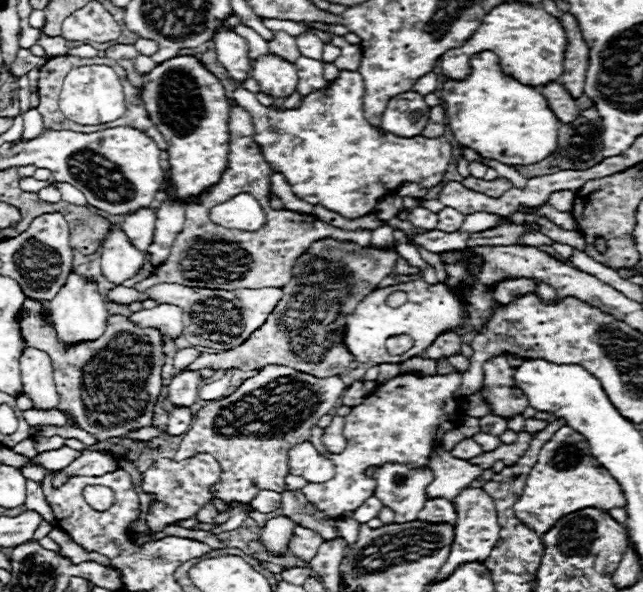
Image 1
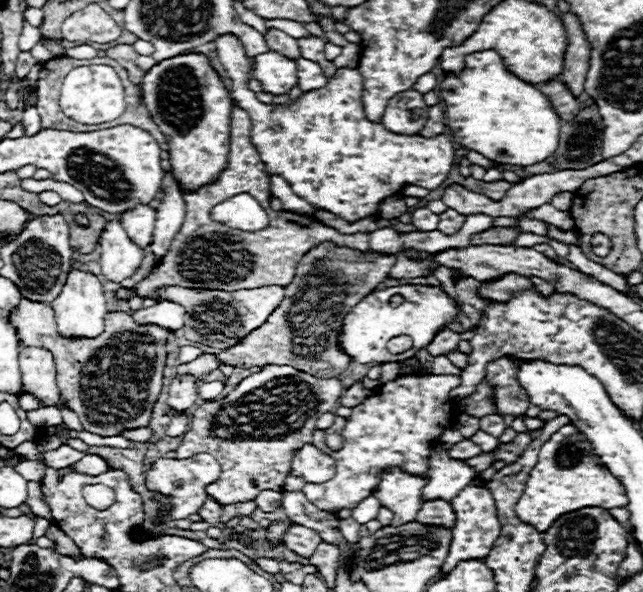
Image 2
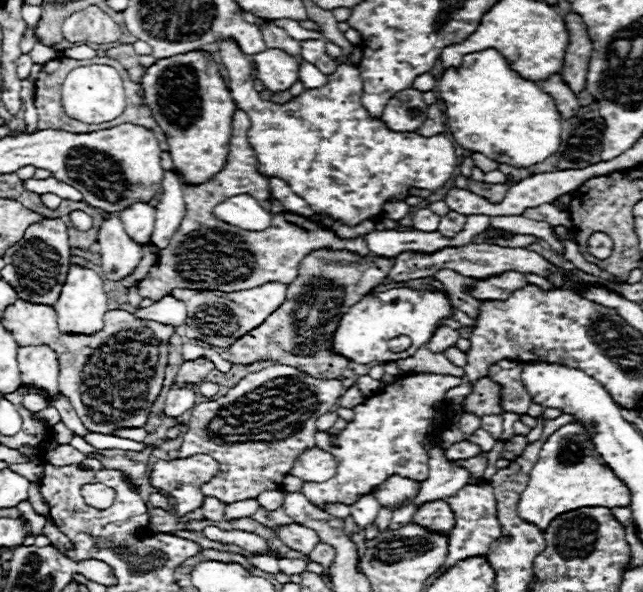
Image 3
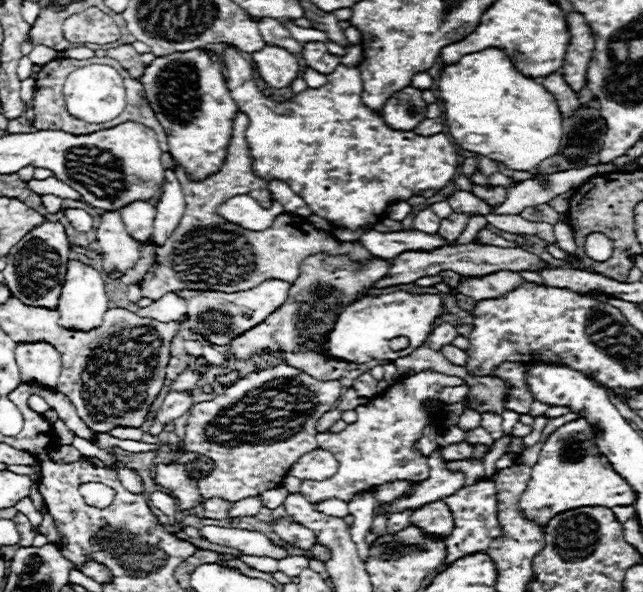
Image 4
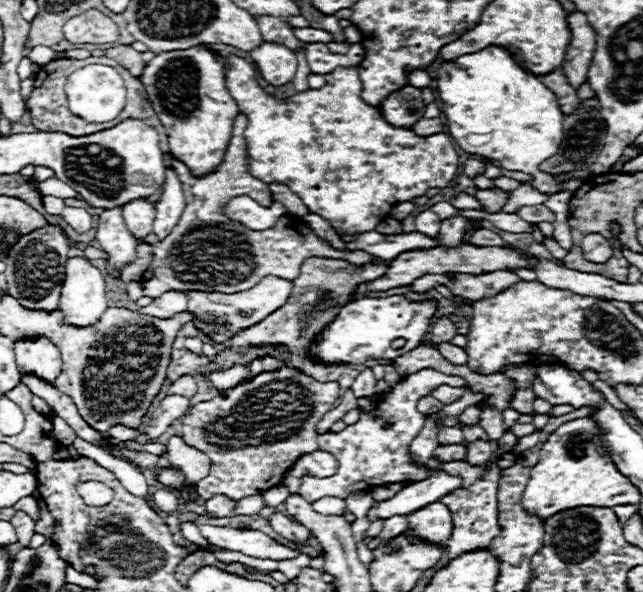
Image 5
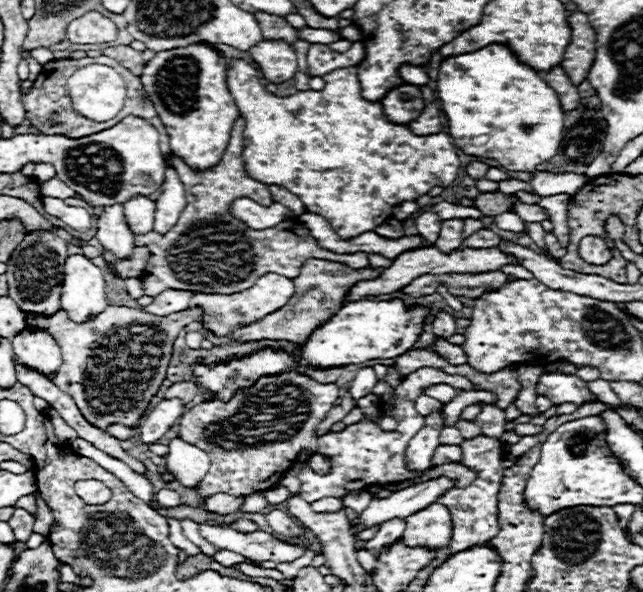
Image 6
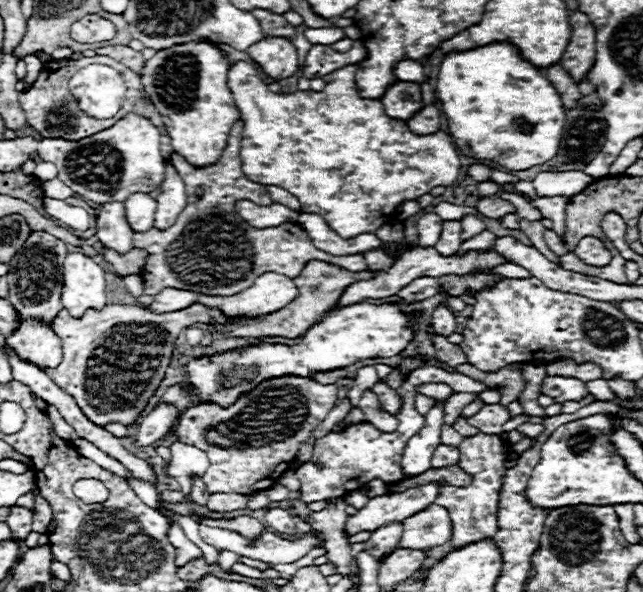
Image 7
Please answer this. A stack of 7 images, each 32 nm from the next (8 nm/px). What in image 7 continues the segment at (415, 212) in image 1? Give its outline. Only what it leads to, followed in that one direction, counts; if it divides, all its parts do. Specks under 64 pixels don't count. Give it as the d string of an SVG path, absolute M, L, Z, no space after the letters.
M428 212L424 216L418 218L418 244L422 248L428 248L428 246L434 246L440 238L440 232L442 232L442 218Z

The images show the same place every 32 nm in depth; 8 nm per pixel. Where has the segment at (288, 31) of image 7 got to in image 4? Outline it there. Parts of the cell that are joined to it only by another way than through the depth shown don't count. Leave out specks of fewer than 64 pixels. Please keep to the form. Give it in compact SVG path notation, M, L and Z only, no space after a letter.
M260 18L258 26L260 26L262 38L264 38L266 44L286 48L292 54L300 54L300 50L302 50L300 42L290 36L290 32L280 24L280 20L276 20L276 18Z

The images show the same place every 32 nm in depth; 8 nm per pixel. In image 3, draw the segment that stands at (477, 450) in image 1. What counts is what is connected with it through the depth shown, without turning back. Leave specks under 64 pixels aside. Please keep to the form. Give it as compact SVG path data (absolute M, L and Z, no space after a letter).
M462 440L450 448L446 448L446 458L450 460L466 460L466 458L472 458L472 456L478 456L480 452L480 446L468 442L468 440Z

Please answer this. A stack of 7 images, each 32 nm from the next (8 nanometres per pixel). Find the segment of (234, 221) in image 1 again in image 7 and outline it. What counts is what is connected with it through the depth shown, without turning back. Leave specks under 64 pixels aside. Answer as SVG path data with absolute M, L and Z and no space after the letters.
M240 200L236 202L236 214L246 220L254 228L266 228L266 226L278 226L282 222L296 222L298 212L290 210L284 204L270 204L270 206L258 206L254 202Z

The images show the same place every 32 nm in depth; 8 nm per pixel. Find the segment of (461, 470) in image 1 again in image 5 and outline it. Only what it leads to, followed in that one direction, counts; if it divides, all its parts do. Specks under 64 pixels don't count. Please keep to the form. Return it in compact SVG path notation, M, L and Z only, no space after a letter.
M430 458L428 466L430 466L430 478L412 484L410 488L402 490L392 500L376 502L368 514L370 522L374 522L378 518L390 518L394 514L412 514L418 508L424 508L426 504L432 504L432 502L440 500L442 496L450 494L452 490L460 488L462 478L450 476L444 470L440 470L442 462L438 462L436 458Z

